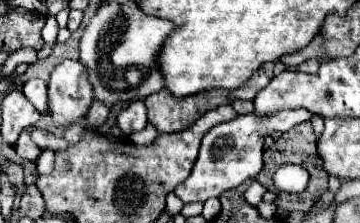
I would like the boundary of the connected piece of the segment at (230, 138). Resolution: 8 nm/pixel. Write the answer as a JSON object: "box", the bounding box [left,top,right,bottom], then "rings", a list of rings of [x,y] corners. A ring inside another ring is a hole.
{"box":[175,108,311,204],"rings":[[[295,108],[295,110],[285,110],[285,112],[275,114],[271,116],[271,120],[259,120],[255,114],[245,114],[245,116],[237,116],[231,122],[217,124],[205,134],[201,142],[199,158],[189,178],[175,188],[175,196],[183,200],[185,204],[205,202],[213,196],[219,196],[225,190],[241,186],[245,180],[253,180],[263,168],[263,160],[261,160],[263,138],[271,134],[273,130],[291,130],[293,126],[305,120],[311,120],[311,112],[305,108]]]}

